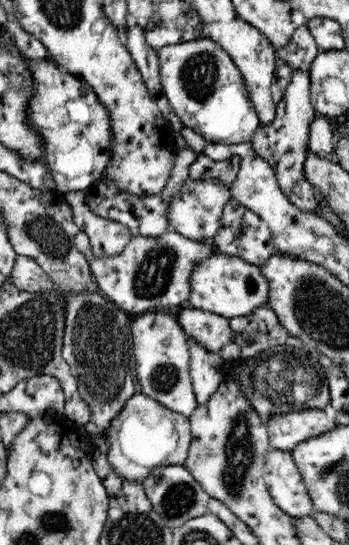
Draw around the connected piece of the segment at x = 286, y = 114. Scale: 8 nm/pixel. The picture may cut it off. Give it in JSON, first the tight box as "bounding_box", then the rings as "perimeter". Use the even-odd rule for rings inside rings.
{"bounding_box":[250,25,320,213],"perimeter":[[[306,25],[298,27],[290,42],[277,50],[277,56],[292,66],[293,75],[283,92],[282,100],[276,102],[276,114],[272,122],[260,122],[250,142],[254,152],[274,169],[283,195],[293,206],[306,213],[317,208],[316,191],[304,175],[304,152],[308,144],[308,126],[317,114],[310,101],[310,65],[319,51],[320,48]],[[294,188],[300,188],[300,192],[294,192]]]}

